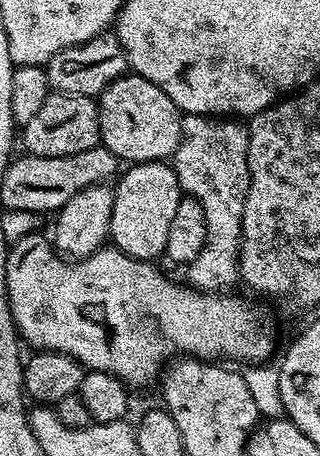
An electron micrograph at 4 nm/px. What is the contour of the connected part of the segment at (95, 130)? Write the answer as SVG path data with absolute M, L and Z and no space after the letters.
M48 95L45 105L41 105L41 110L29 122L22 124L21 143L27 146L24 147L26 154L37 157L69 157L73 153L85 153L85 149L100 146L98 102L89 95Z

